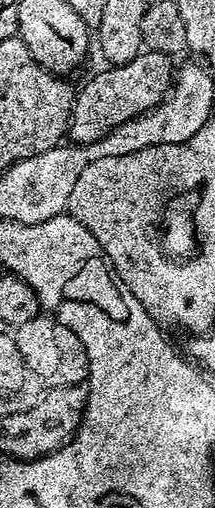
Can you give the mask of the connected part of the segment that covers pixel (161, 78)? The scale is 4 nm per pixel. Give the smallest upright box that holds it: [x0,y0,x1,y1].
[67,51,175,146]

